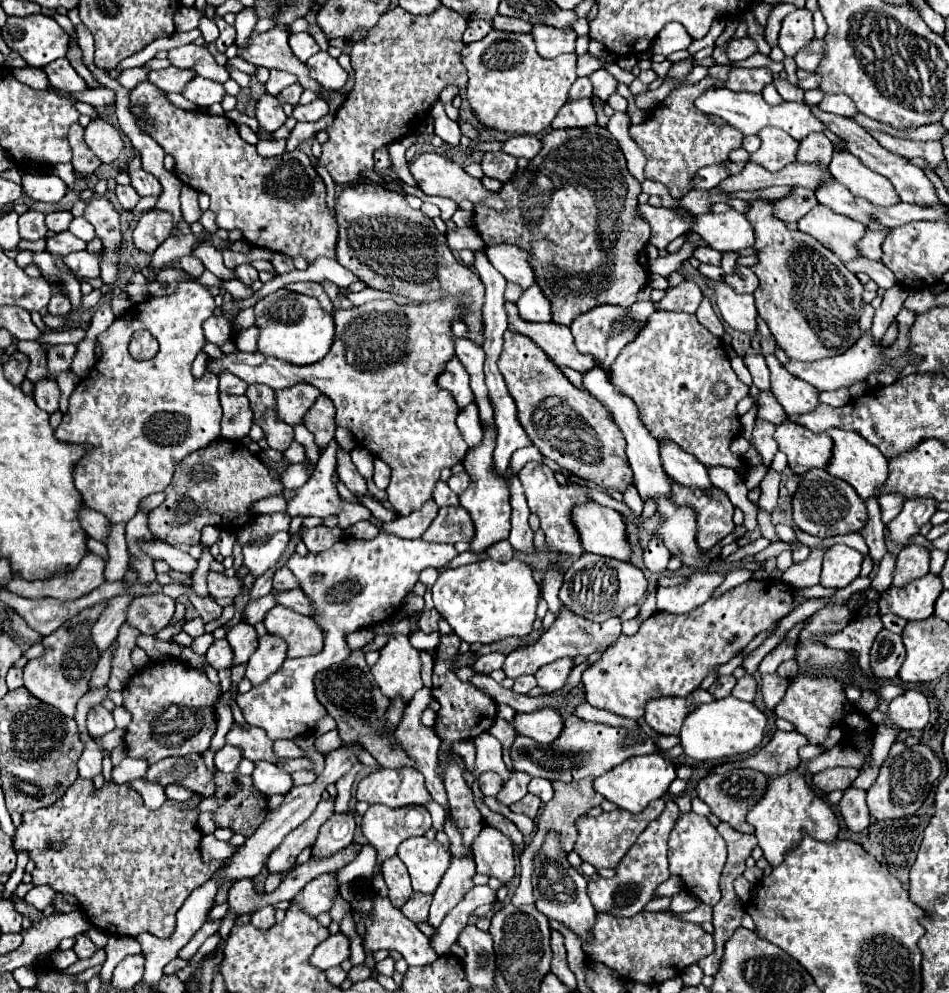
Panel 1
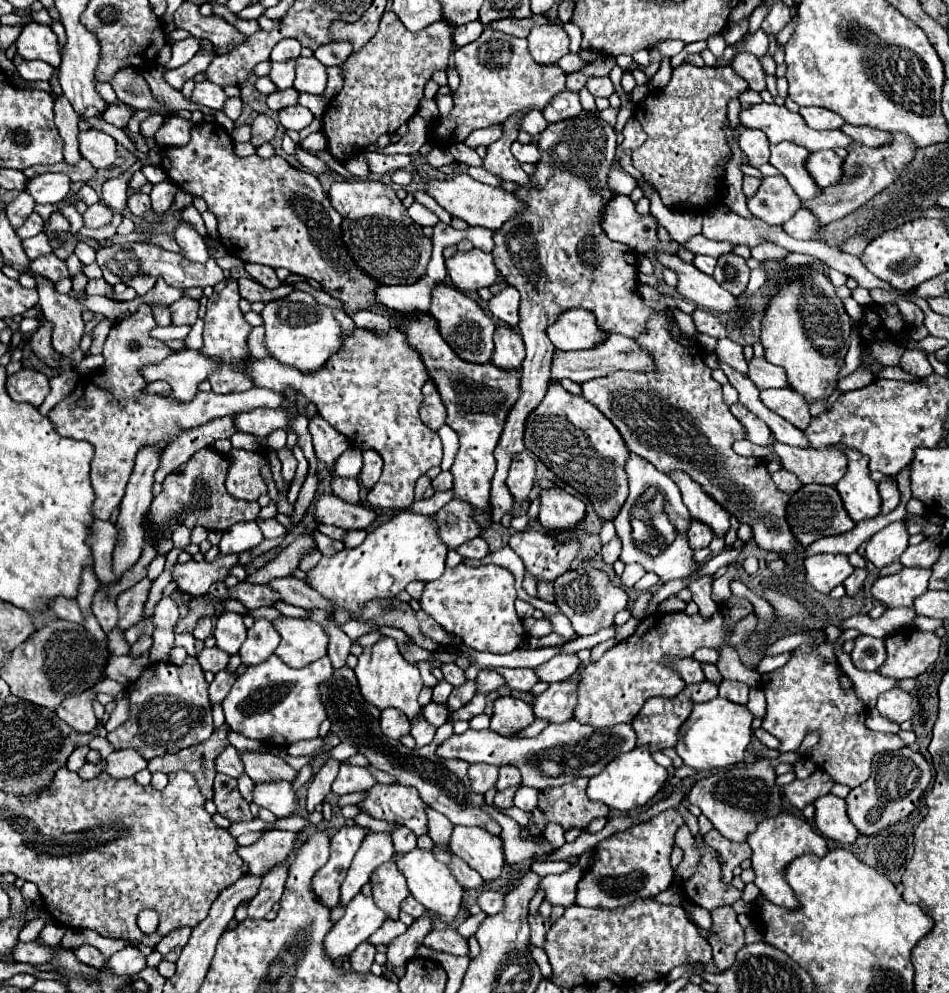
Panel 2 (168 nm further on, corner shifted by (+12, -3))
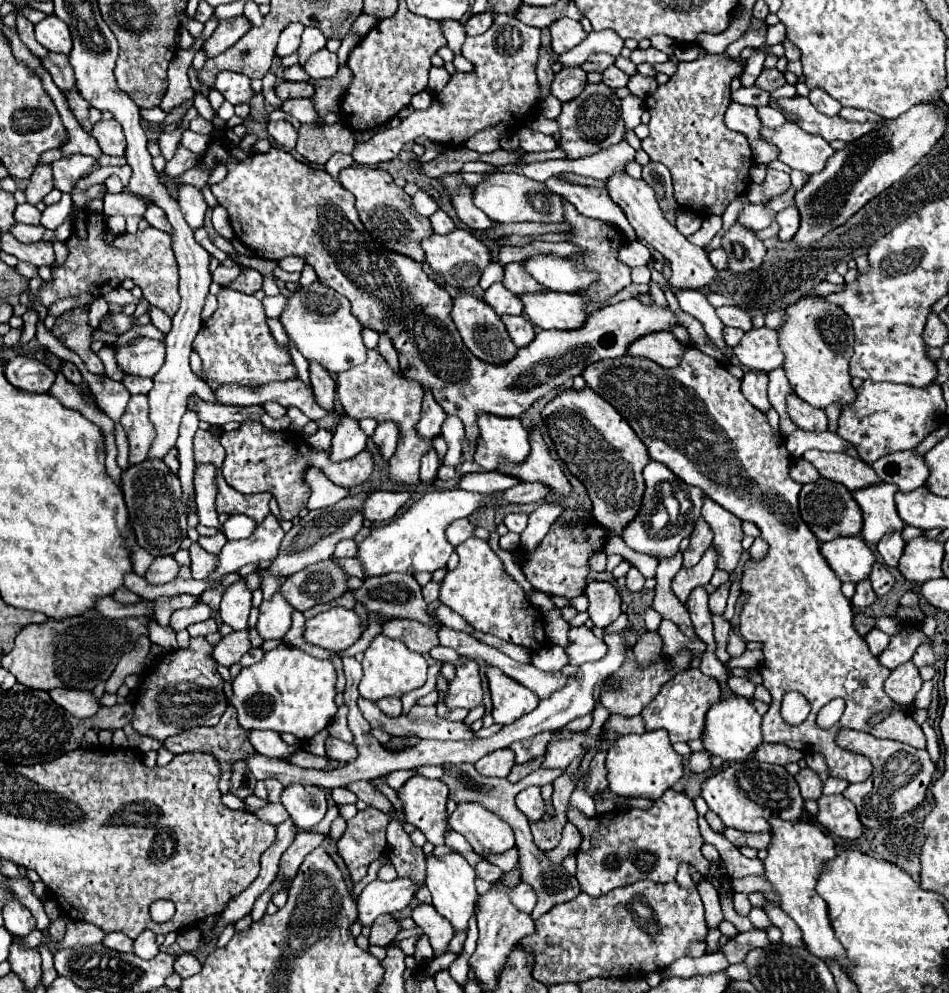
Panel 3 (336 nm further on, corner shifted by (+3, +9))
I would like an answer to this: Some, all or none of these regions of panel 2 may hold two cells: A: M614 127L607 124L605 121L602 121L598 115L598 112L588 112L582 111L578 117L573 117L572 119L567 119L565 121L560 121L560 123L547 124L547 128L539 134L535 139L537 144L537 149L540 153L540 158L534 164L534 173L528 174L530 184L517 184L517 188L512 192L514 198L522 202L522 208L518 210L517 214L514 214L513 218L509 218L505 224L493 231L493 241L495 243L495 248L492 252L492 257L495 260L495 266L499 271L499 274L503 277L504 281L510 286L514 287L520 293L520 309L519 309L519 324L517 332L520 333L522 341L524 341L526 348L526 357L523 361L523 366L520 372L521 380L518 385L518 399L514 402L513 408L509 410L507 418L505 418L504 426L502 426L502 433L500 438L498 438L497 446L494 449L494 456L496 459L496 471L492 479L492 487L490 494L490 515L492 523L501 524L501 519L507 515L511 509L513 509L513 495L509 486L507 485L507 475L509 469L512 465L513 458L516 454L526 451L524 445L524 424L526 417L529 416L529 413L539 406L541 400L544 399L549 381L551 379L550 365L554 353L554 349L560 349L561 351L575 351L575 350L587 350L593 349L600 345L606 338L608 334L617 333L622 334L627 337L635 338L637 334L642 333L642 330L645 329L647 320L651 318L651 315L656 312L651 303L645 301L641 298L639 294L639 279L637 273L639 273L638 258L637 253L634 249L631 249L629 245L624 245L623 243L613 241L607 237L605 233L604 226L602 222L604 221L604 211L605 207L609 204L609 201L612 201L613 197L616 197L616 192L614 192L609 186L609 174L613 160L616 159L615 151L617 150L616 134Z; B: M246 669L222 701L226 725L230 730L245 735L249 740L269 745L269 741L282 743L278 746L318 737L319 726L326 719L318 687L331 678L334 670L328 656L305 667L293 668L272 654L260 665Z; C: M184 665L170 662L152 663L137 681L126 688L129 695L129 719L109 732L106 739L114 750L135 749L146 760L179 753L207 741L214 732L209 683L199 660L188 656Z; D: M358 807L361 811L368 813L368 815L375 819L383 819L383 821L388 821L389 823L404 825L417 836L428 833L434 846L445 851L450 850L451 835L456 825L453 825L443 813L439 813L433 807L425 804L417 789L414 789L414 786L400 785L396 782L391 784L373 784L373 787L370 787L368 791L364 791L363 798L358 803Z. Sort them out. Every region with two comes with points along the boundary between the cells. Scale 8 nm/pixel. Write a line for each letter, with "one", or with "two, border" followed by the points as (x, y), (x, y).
A: two, border (608, 333), (587, 308), (569, 308), (546, 330), (546, 335), (556, 347)
B: one
C: one
D: two, border (427, 805), (424, 808), (424, 813), (426, 815), (428, 832)

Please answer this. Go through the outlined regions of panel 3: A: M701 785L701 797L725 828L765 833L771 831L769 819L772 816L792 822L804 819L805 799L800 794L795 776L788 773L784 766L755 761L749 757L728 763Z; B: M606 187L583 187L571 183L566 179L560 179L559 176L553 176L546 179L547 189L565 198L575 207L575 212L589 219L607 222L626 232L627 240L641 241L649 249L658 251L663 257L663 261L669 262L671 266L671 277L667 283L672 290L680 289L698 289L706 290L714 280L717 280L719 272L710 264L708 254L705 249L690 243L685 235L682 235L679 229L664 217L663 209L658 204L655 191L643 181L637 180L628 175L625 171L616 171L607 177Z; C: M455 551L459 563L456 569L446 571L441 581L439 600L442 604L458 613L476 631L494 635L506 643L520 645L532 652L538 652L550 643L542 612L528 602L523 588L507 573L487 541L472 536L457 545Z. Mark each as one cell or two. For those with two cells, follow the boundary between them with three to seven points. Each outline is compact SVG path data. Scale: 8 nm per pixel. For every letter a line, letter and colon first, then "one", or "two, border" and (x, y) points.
A: one
B: two, border (605, 188), (609, 198), (625, 216), (636, 238)
C: one

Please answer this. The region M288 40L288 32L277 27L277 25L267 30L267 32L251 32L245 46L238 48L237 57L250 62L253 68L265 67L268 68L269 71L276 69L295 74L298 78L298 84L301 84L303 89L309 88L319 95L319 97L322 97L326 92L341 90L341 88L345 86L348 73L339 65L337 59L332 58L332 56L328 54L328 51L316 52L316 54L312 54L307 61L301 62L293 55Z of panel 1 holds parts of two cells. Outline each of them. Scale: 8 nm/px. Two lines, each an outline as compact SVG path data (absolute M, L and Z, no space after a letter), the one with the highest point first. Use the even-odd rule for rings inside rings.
M270 28L267 32L251 32L244 47L239 47L237 57L250 62L253 68L265 67L295 74L303 89L309 88L319 97L327 91L309 76L309 69L297 59L288 44L289 34L284 29Z
M328 51L316 52L304 63L309 69L310 78L325 91L338 91L345 86L348 73L339 65L337 59L328 54Z

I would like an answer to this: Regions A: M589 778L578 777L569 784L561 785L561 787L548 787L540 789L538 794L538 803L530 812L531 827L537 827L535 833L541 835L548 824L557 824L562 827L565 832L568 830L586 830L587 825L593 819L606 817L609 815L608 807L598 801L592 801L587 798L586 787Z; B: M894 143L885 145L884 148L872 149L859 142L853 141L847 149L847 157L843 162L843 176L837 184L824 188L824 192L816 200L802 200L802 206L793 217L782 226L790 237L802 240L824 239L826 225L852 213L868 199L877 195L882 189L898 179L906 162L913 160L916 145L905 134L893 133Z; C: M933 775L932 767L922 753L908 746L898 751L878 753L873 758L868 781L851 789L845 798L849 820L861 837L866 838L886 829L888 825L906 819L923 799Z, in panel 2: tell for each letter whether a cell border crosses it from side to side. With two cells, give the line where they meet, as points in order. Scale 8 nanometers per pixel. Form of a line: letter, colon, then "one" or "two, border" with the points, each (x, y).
A: one
B: two, border (802, 206), (806, 205), (825, 226)
C: one

